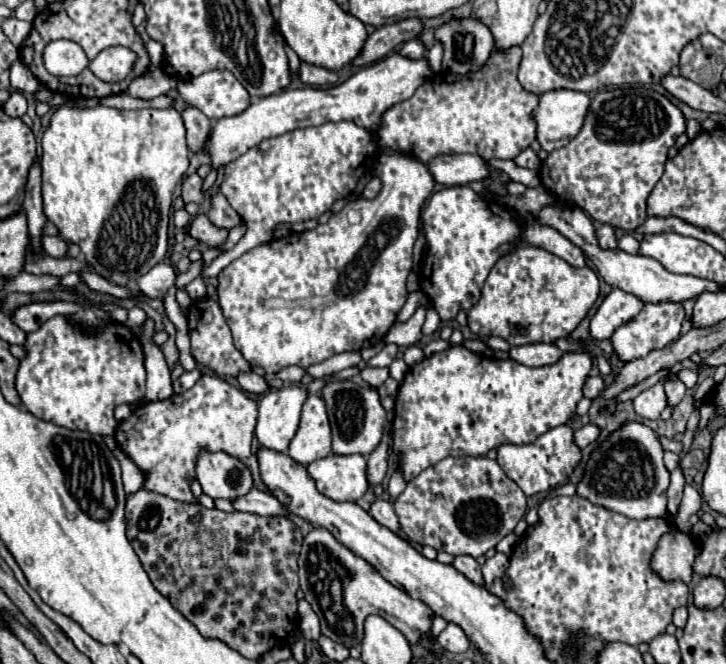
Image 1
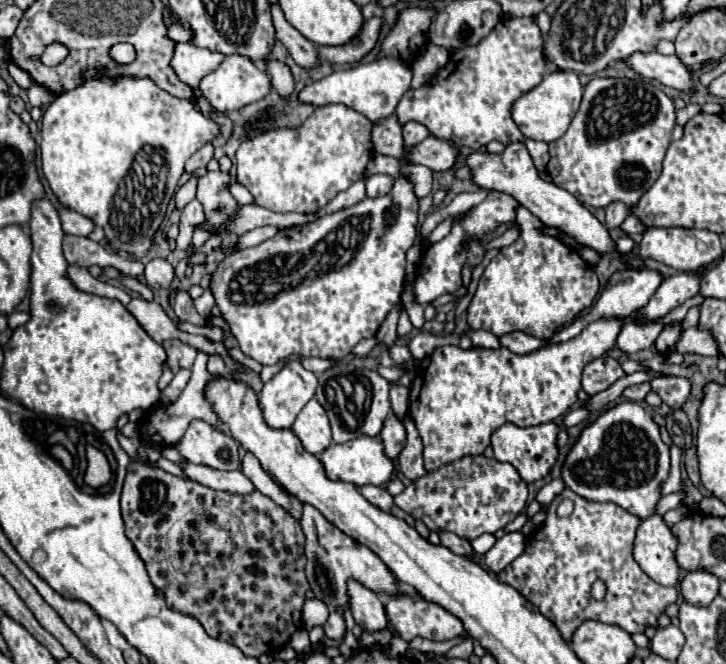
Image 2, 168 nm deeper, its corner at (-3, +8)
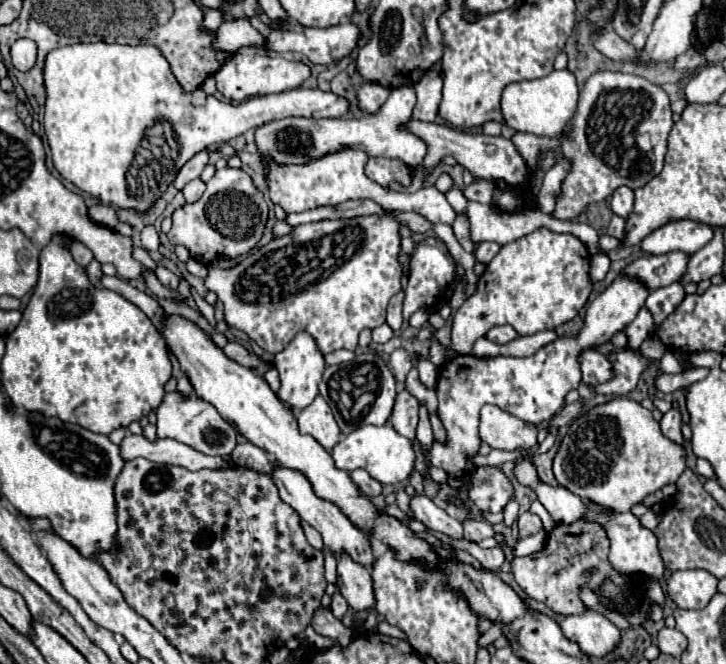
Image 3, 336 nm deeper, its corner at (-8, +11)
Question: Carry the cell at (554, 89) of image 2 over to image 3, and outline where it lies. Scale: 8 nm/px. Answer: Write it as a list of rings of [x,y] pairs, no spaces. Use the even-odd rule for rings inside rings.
[[[551,71],[547,77],[533,81],[517,81],[509,83],[501,93],[501,113],[503,123],[515,131],[533,133],[541,137],[553,137],[563,133],[569,119],[575,115],[575,105],[579,99],[579,89],[573,73]]]

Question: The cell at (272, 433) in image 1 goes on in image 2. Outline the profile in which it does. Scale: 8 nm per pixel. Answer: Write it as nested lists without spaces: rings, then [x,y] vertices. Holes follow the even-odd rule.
[[[288,362],[284,370],[280,370],[270,382],[264,384],[262,394],[260,394],[260,408],[264,414],[264,420],[270,428],[274,430],[284,430],[290,428],[298,416],[298,412],[306,406],[306,402],[316,394],[318,380],[312,372],[304,370],[300,362]]]

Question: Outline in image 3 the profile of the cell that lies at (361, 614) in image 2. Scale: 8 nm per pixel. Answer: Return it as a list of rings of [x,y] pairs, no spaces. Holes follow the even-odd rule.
[[[347,553],[337,555],[337,587],[355,611],[373,607],[375,595],[371,593],[371,569],[355,563]]]

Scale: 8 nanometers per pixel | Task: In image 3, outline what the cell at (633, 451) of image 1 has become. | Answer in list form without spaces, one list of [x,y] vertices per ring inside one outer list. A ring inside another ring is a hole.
[[[627,397],[595,405],[571,421],[553,459],[557,483],[571,493],[613,511],[629,511],[657,489],[675,483],[685,469],[683,445],[667,439],[651,411]]]

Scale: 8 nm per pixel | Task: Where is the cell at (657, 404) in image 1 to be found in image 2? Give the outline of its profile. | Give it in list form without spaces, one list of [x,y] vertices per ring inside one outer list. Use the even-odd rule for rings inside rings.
[[[646,382],[646,384],[638,384],[638,386],[630,386],[630,388],[626,388],[626,390],[624,390],[624,396],[626,396],[628,400],[636,400],[636,402],[640,402],[640,400],[646,398],[648,392],[652,392],[652,386]]]

